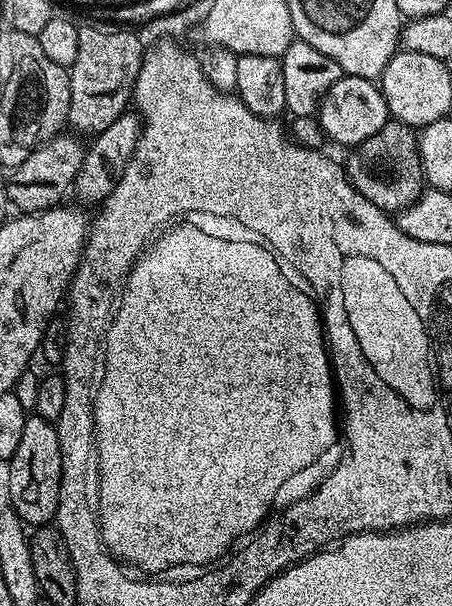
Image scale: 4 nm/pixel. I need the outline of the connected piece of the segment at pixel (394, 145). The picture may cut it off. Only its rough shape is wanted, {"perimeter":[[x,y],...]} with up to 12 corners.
{"perimeter":[[395,121],[346,162],[352,187],[389,213],[426,187],[417,132]]}

